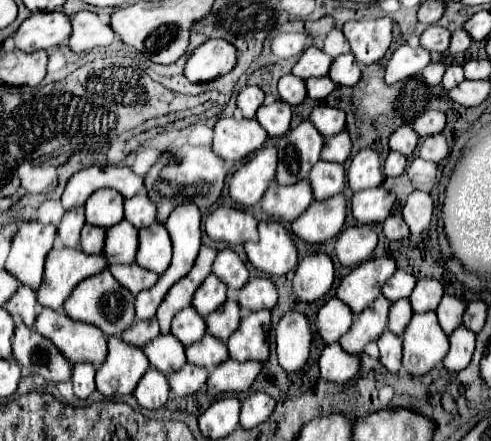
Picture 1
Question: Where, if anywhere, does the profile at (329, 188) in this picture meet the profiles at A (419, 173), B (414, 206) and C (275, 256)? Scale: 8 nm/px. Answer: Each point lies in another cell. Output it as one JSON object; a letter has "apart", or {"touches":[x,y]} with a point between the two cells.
{"A":"apart","B":"apart","C":"apart"}

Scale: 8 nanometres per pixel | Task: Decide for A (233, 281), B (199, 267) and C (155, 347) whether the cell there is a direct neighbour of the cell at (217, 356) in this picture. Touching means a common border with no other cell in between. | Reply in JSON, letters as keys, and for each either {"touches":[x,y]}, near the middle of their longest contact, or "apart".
{"A":"apart","B":"apart","C":{"touches":[185,354]}}

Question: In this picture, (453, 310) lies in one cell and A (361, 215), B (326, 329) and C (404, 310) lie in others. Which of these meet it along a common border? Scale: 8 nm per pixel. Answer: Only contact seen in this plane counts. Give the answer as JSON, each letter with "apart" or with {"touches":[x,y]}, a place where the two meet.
{"A":"apart","B":"apart","C":"apart"}

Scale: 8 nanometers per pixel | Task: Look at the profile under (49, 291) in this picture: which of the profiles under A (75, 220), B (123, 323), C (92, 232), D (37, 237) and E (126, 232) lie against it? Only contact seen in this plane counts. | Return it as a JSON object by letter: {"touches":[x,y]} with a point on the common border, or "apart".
{"A":{"touches":[68,246]},"B":{"touches":[79,283]},"C":{"touches":[88,252]},"D":{"touches":[44,268]},"E":{"touches":[106,258]}}

